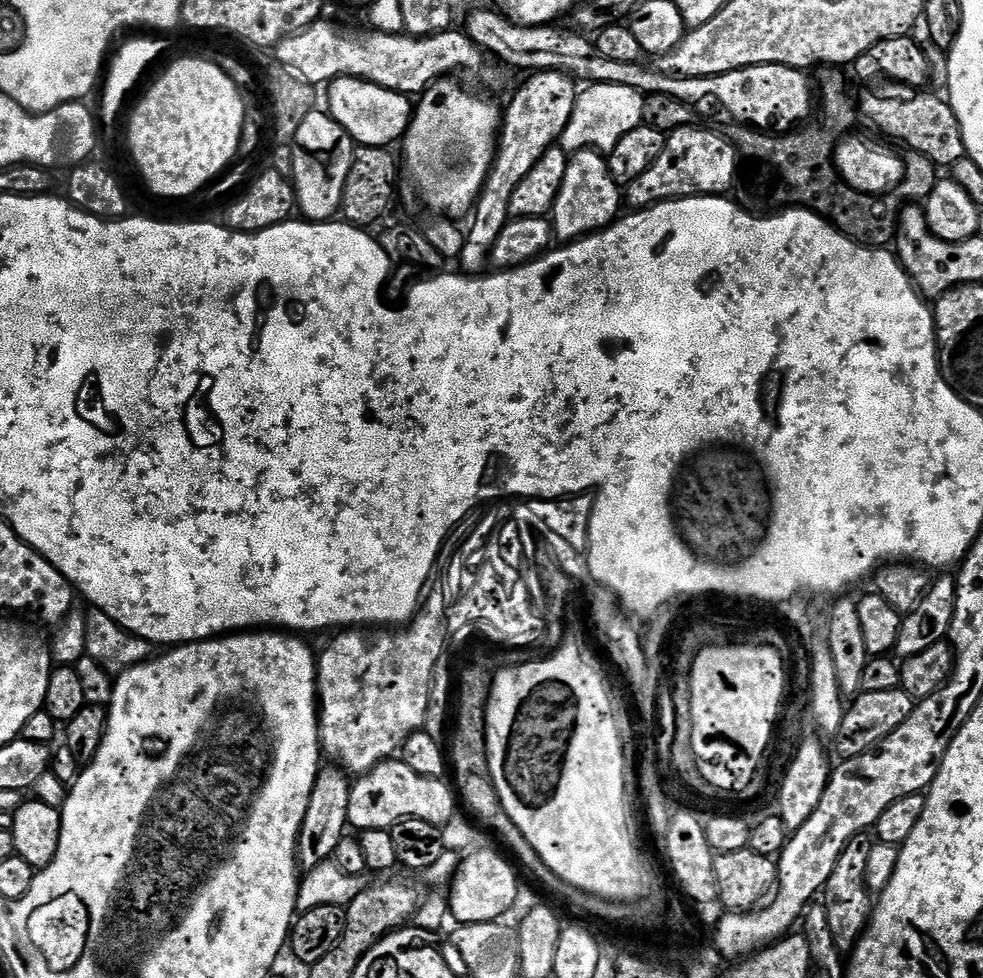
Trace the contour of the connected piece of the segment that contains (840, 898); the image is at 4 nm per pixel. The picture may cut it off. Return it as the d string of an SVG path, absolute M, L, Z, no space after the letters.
M860 832L842 850L842 858L834 866L834 874L830 874L830 882L826 882L822 893L822 903L826 910L826 922L830 934L834 934L834 946L841 954L850 954L856 943L868 929L874 907L873 893L868 891L868 867L872 853L873 837L868 832Z

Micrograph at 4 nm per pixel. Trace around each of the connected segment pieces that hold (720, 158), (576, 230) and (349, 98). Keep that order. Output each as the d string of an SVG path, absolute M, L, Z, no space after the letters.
M695 123L673 128L667 133L662 154L654 167L646 169L626 186L625 201L631 209L646 208L666 200L727 193L736 176L738 149L727 135L696 128Z
M583 148L569 155L566 174L550 213L552 231L564 242L589 236L591 232L608 227L621 215L620 204L622 206L622 188L608 169L607 159L593 149Z
M340 76L327 85L328 92L327 111L337 122L350 134L357 145L366 148L388 148L392 143L403 141L404 131L408 128L408 123L412 120L414 104L403 92L386 90L377 84L371 84L369 80L359 80L353 76Z

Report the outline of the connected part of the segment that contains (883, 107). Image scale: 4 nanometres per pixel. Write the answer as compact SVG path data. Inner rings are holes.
M891 82L885 83L882 87L884 87L882 91L868 92L863 98L860 98L860 110L865 118L867 116L872 123L890 137L908 144L913 153L927 157L933 165L950 166L965 159L967 152L965 143L962 141L961 126L945 97L940 96L939 99L934 94L928 94L926 90L915 90L907 85Z

